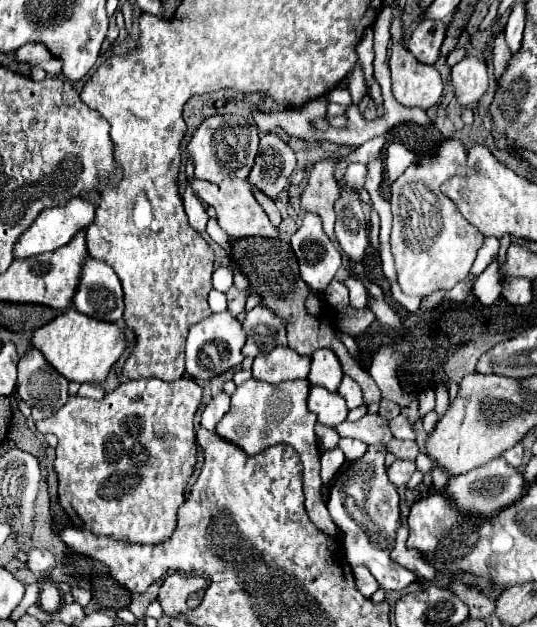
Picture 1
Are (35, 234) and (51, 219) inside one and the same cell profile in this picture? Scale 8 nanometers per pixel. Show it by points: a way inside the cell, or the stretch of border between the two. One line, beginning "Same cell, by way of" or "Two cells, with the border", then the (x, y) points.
Same cell, by way of (46, 231)

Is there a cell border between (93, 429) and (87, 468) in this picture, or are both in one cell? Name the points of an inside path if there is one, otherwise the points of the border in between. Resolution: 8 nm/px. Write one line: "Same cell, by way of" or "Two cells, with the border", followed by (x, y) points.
Same cell, by way of (97, 450)

